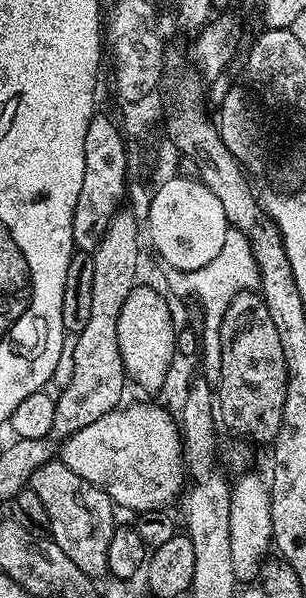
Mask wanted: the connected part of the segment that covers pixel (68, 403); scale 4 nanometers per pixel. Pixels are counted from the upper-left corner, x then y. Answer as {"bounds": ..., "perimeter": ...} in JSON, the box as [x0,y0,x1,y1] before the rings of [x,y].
{"bounds":[51,207,141,438],"perimeter":[[[120,207],[118,210],[111,213],[111,220],[107,223],[107,229],[105,234],[101,238],[99,245],[93,249],[91,252],[91,257],[93,258],[93,299],[91,312],[89,314],[89,323],[85,326],[85,330],[81,330],[74,337],[75,345],[69,348],[71,357],[73,358],[73,374],[69,378],[67,384],[62,385],[61,391],[63,393],[58,393],[57,399],[55,401],[55,413],[53,414],[53,430],[51,431],[51,436],[55,438],[64,438],[66,436],[71,436],[75,432],[81,430],[82,427],[88,426],[91,422],[96,422],[102,415],[109,414],[110,411],[118,409],[120,407],[121,401],[119,399],[123,396],[123,383],[128,383],[129,377],[123,369],[123,362],[121,358],[121,347],[118,346],[117,340],[117,322],[121,315],[121,308],[125,305],[125,300],[129,298],[129,294],[133,289],[136,288],[137,279],[135,279],[135,267],[139,264],[139,224],[141,228],[141,220],[134,216],[129,209]]]}

